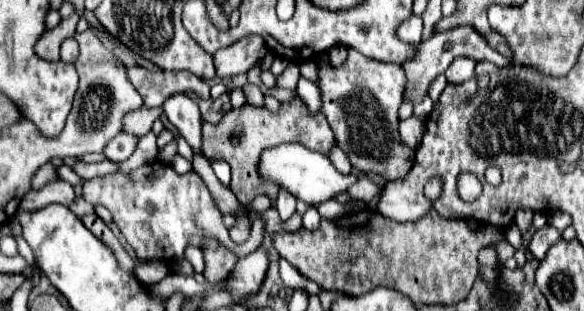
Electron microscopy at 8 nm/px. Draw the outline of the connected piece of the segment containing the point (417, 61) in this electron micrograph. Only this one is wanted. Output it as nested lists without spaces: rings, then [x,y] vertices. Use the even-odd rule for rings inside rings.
[[[457,26],[449,32],[441,32],[441,34],[433,34],[429,40],[421,40],[419,44],[413,44],[415,48],[415,56],[411,56],[411,60],[405,60],[401,64],[401,68],[405,70],[405,76],[407,76],[407,84],[405,84],[405,92],[403,92],[403,100],[405,102],[411,102],[411,104],[417,104],[421,102],[427,94],[429,94],[429,88],[431,88],[431,82],[443,74],[449,64],[453,62],[455,56],[467,56],[467,58],[473,58],[473,60],[489,60],[493,64],[497,64],[499,68],[509,68],[513,66],[513,62],[507,58],[507,56],[501,56],[499,52],[495,52],[485,40],[483,36],[479,36],[471,26]]]

